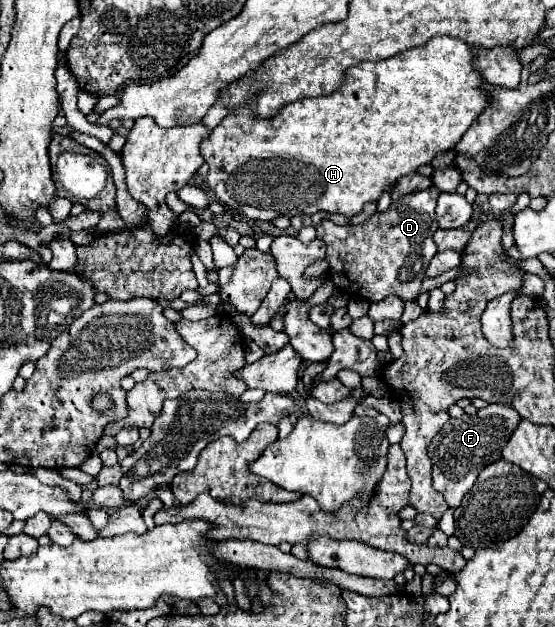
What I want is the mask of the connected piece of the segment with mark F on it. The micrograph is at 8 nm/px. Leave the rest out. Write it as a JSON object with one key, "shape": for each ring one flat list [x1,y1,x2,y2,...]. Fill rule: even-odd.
{"shape":[[488,405,478,409,474,415,464,415,460,419,450,419,440,433,428,445,428,457,432,461,432,481,434,489,444,495,448,507,456,509,468,489,476,483,476,477,484,465,502,457,502,449,510,439,512,431,520,423,520,415,512,407]]}

